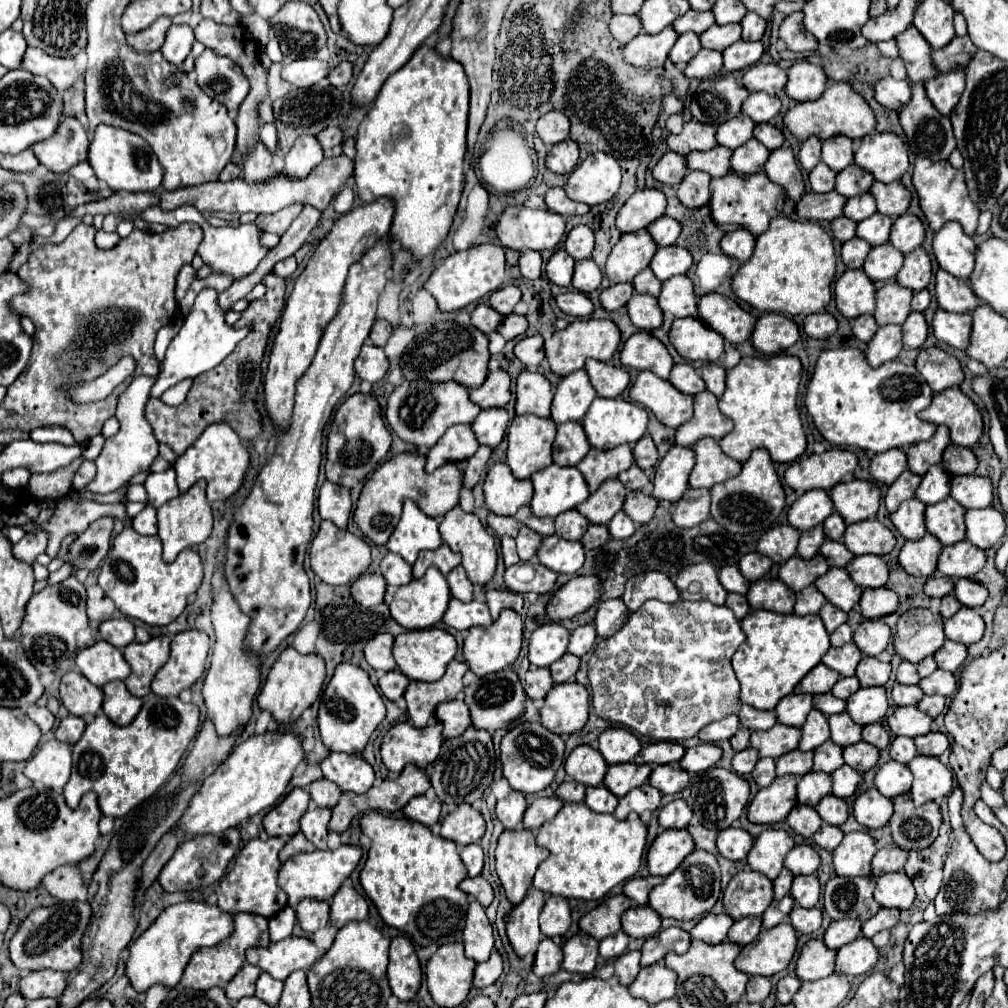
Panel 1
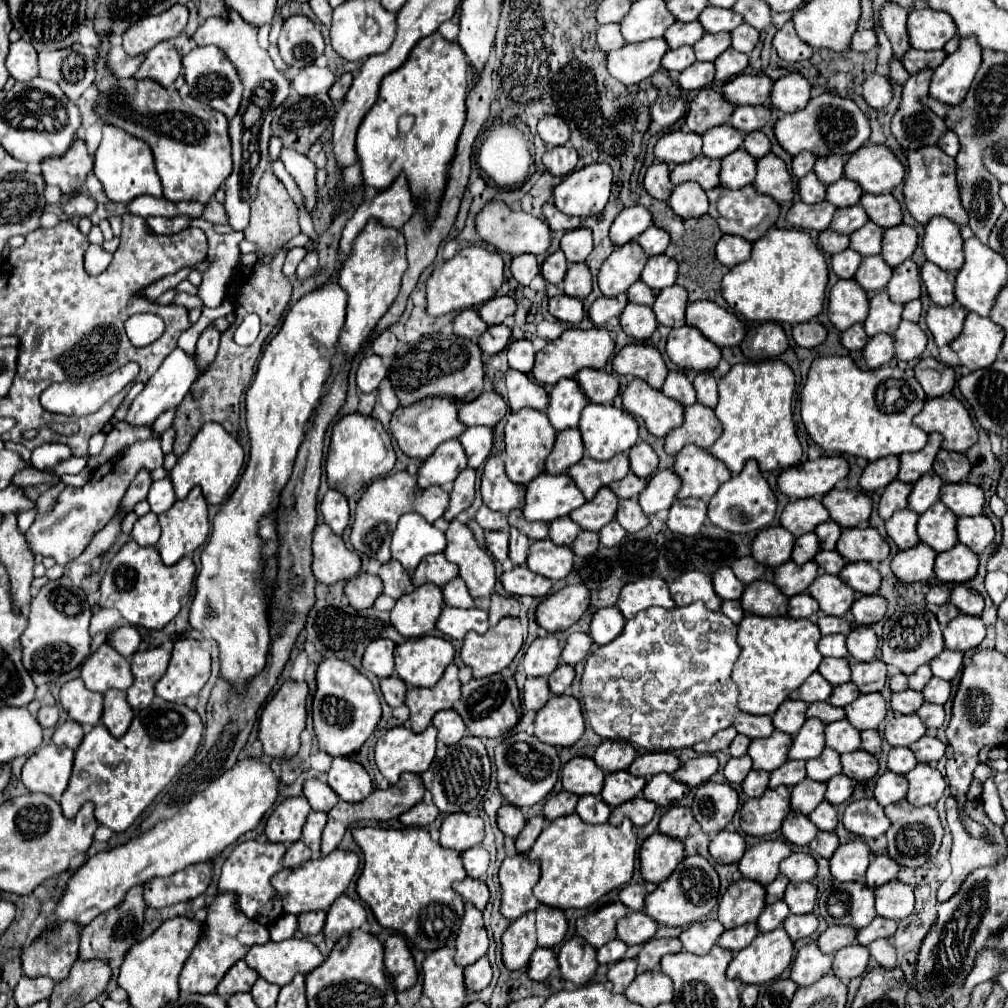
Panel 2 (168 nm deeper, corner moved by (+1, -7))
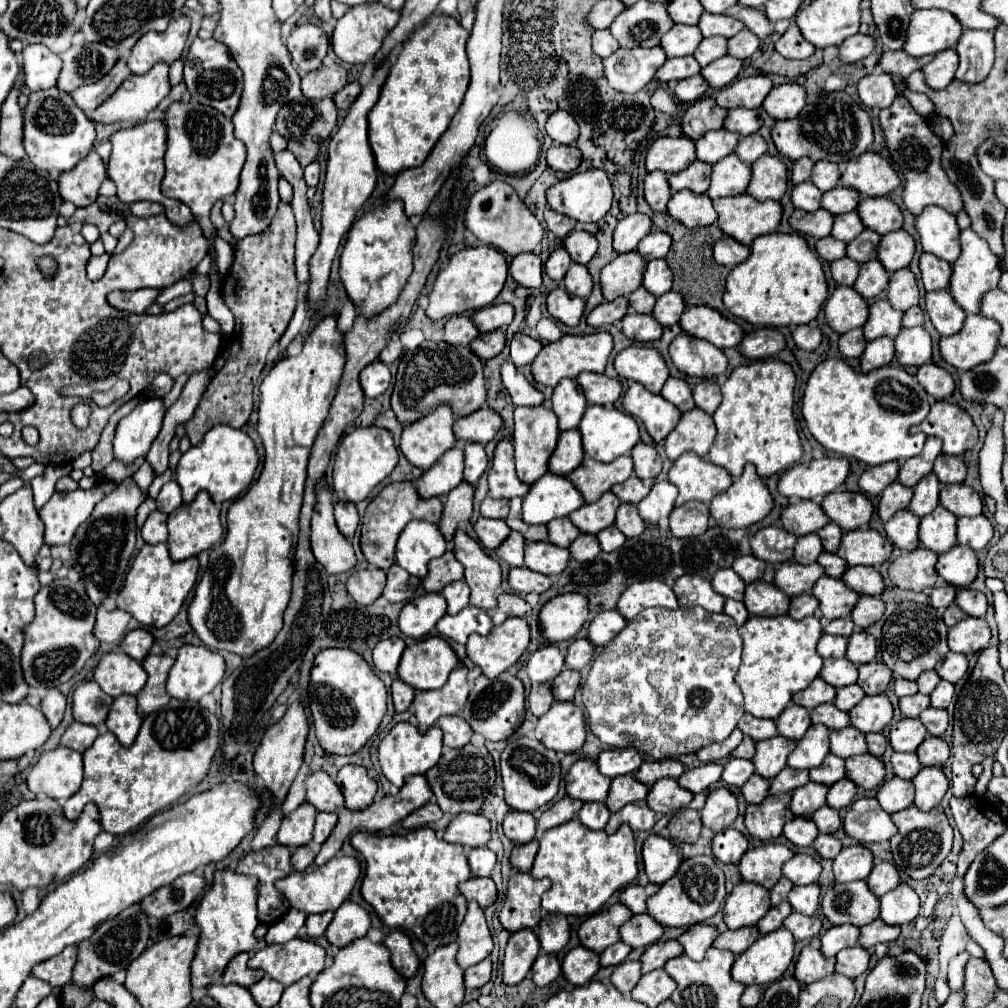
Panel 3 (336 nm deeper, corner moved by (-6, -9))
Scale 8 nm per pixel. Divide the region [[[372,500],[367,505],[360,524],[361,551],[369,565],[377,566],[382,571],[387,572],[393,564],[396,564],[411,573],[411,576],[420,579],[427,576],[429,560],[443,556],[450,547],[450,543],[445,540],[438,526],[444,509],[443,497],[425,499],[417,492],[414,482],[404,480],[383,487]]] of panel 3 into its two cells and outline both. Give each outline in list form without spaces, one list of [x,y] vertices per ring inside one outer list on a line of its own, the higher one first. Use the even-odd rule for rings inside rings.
[[[407,480],[388,484],[372,500],[367,505],[360,524],[361,551],[370,566],[377,566],[382,571],[387,572],[393,564],[396,564],[396,541],[401,530],[414,519],[438,524],[443,514],[444,500],[443,497],[429,499],[421,497],[417,492],[416,484]]]
[[[414,519],[401,530],[396,541],[396,565],[422,579],[427,576],[429,560],[443,556],[449,547],[438,524]]]

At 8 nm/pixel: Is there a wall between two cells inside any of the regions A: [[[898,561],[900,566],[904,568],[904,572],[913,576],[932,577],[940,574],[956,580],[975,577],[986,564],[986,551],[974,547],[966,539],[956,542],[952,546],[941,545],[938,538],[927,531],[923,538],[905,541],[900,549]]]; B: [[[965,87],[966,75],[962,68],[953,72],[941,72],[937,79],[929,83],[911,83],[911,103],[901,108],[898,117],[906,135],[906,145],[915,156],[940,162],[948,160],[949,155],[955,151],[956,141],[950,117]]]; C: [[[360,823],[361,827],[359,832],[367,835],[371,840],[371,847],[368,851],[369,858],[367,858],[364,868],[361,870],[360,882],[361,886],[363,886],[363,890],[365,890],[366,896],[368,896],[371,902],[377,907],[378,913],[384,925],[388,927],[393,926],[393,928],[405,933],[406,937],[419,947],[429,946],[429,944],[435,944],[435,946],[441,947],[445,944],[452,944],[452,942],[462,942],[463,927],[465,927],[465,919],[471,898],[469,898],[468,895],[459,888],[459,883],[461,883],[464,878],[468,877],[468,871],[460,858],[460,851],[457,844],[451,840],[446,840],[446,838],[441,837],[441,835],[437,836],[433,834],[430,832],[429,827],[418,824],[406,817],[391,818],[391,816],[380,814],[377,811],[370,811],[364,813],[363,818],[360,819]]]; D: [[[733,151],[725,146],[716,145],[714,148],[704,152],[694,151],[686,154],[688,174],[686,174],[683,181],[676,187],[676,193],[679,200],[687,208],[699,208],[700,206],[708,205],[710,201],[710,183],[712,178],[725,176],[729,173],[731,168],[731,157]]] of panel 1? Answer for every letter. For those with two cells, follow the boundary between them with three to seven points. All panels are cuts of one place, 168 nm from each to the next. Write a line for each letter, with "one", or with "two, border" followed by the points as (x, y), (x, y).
A: two, border (944, 546), (937, 559), (937, 573)
B: two, border (924, 83), (925, 94), (934, 109), (949, 119)
C: one
D: two, border (688, 171), (702, 170), (711, 178)

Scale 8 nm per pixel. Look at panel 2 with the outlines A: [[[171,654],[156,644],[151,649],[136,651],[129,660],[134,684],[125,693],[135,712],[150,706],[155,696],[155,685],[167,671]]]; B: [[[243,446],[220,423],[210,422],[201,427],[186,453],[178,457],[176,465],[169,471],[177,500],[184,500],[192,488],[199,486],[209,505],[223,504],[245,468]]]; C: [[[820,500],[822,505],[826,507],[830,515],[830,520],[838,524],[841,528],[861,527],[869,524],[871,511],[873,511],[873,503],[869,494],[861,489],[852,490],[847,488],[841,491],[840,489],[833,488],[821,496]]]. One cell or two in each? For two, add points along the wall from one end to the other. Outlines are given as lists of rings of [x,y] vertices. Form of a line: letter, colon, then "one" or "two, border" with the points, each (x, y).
A: one
B: one
C: one

